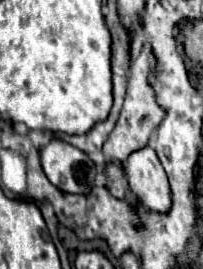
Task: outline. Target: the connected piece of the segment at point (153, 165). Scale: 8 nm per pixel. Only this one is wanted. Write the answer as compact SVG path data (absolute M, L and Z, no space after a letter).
M150 146L130 154L124 164L124 172L130 190L138 196L142 206L160 214L170 210L170 184L156 152Z

